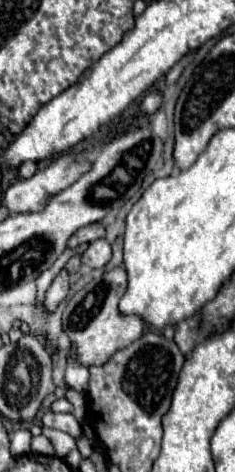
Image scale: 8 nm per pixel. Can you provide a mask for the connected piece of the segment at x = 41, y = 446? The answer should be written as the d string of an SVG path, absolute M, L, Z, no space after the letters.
M38 435L38 437L32 439L30 449L32 449L34 453L40 453L40 455L50 455L50 441L48 441L44 435Z

